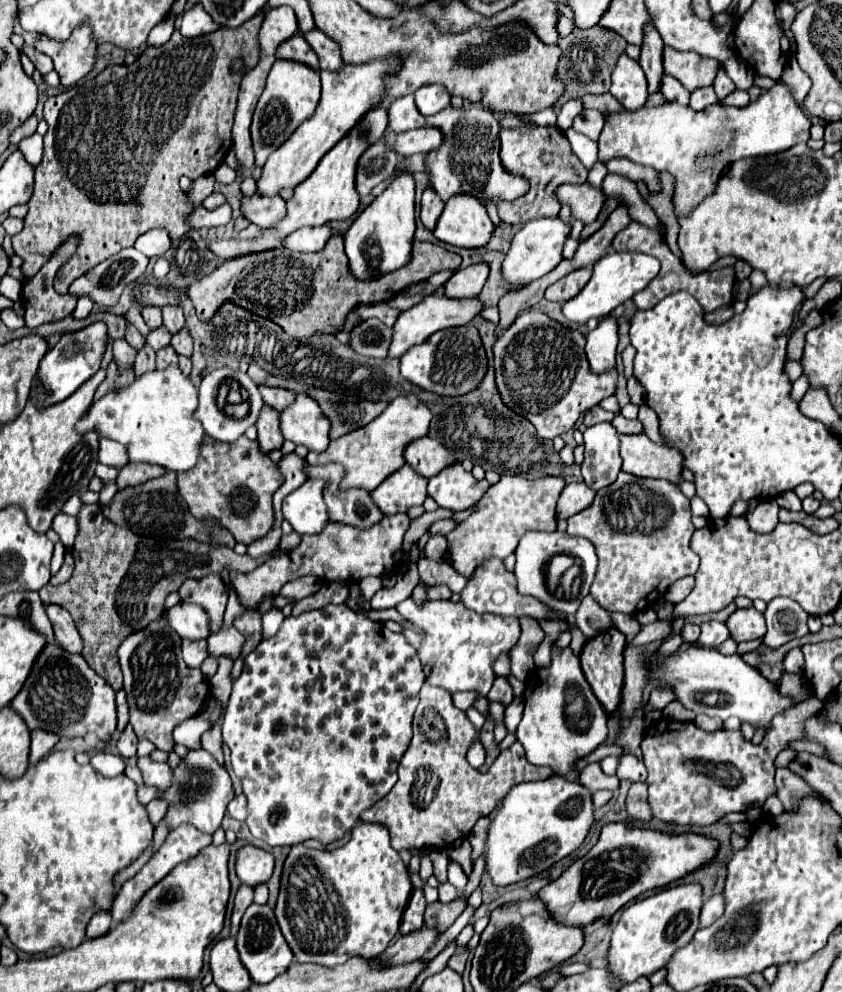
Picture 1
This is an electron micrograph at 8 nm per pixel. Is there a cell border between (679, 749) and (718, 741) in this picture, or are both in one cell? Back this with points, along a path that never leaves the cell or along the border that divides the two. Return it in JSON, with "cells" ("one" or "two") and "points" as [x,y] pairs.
{"cells":"one","points":[[691,751]]}

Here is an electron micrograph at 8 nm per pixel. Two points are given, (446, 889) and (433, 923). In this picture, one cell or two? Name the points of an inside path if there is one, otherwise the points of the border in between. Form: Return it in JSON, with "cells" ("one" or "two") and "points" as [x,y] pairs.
{"cells":"two","points":[[438,900],[440,903],[448,904],[452,901],[456,901],[456,899],[460,897]]}

